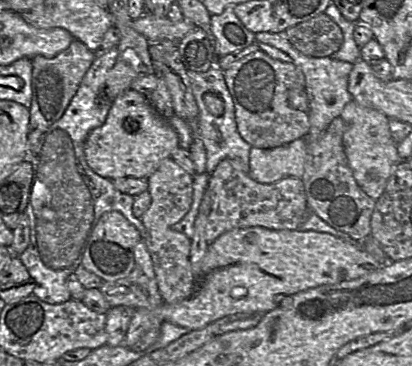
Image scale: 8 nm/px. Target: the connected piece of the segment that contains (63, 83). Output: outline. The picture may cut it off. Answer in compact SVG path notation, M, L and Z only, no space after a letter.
M73 40L68 48L53 57L38 55L31 59L32 98L27 132L29 149L35 147L40 136L63 115L95 57L96 52L89 50L81 41Z

